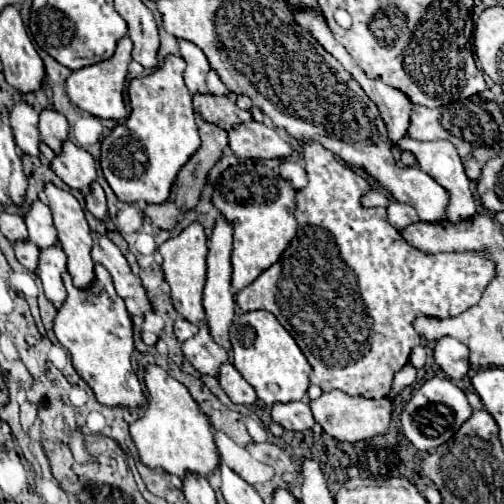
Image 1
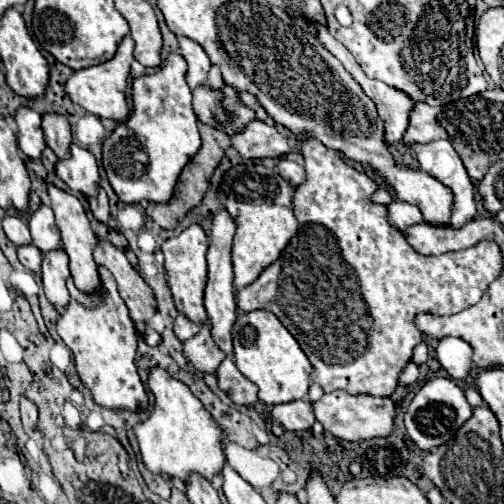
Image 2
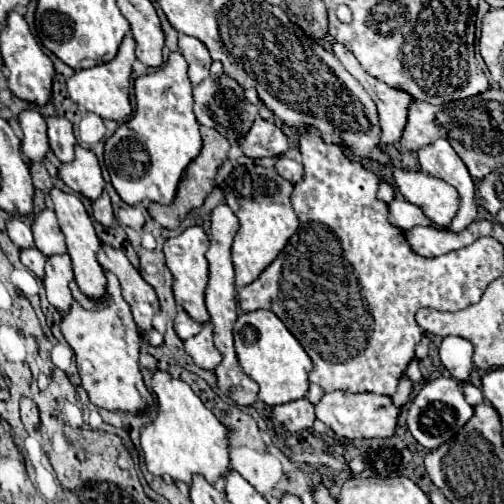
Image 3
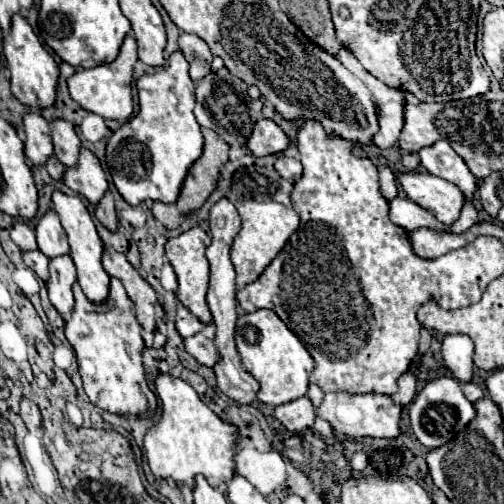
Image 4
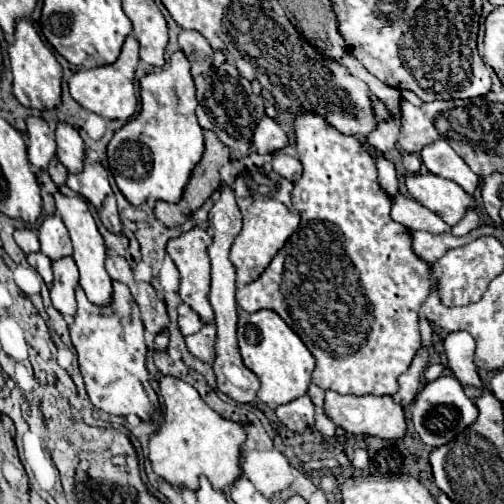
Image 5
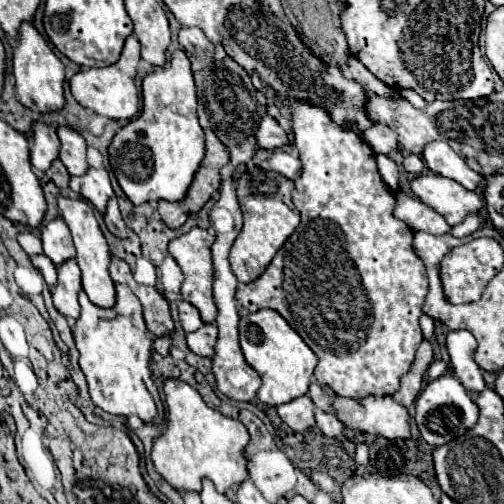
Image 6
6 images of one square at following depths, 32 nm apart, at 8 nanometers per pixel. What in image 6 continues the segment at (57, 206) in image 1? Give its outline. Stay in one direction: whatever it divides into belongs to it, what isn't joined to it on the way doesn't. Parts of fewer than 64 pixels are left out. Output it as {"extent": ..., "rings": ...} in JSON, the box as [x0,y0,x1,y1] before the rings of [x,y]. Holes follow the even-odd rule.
{"extent":[58,194,116,308],"rings":[[[58,194],[58,210],[60,210],[60,216],[64,218],[66,226],[70,228],[70,234],[72,234],[72,240],[74,240],[76,264],[78,264],[78,268],[82,272],[82,290],[88,294],[92,304],[102,306],[102,308],[110,308],[112,300],[116,300],[116,296],[112,296],[114,282],[112,282],[112,278],[108,274],[110,250],[108,250],[104,234],[100,232],[100,226],[96,222],[92,206],[88,202],[84,202],[84,200],[80,200],[80,198],[70,200],[70,198],[64,198],[64,196]]]}

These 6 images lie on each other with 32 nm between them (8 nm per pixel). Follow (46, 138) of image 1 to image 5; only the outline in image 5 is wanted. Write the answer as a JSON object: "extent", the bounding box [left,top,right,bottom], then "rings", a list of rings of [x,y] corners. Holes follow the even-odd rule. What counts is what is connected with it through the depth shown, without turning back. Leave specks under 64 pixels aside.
{"extent":[54,122,84,172],"rings":[[[58,122],[54,134],[56,134],[56,158],[70,172],[80,172],[80,164],[84,156],[84,142],[78,130],[66,122]]]}

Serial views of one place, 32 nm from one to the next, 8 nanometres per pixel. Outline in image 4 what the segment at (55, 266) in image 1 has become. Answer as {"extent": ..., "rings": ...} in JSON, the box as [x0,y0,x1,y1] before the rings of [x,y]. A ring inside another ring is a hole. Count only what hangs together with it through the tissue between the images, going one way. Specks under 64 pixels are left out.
{"extent":[46,254,76,316],"rings":[[[68,254],[50,258],[48,274],[50,274],[50,278],[46,280],[48,300],[62,316],[68,316],[68,312],[72,312],[72,300],[74,300],[72,284],[76,282],[76,268],[72,264],[72,258]]]}

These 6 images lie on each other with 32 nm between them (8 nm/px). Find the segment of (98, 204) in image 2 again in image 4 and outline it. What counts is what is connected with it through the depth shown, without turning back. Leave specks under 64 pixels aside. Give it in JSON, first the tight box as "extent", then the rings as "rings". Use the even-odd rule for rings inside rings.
{"extent":[94,192,118,230],"rings":[[[106,192],[104,198],[96,204],[96,210],[94,210],[96,218],[108,228],[108,230],[116,230],[118,228],[118,218],[116,218],[116,210],[114,210],[114,200],[112,196]]]}

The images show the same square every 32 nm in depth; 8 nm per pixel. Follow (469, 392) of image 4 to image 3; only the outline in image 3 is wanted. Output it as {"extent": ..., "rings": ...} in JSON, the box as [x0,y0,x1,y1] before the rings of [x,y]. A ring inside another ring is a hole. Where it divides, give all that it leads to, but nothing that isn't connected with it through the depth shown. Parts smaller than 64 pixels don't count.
{"extent":[462,384,484,406],"rings":[[[466,384],[462,390],[464,390],[464,396],[466,396],[466,400],[468,400],[470,406],[476,406],[476,404],[482,404],[484,402],[484,396],[482,396],[482,392],[480,392],[478,386]]]}

